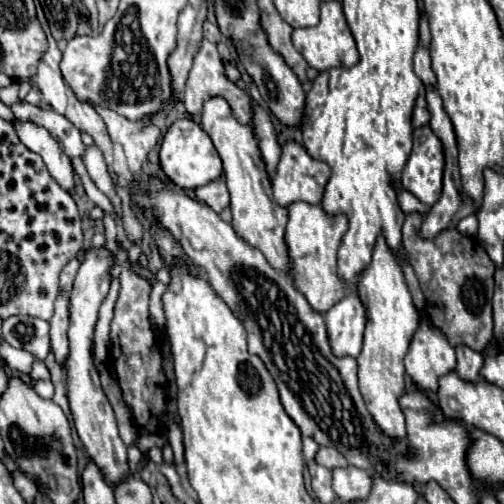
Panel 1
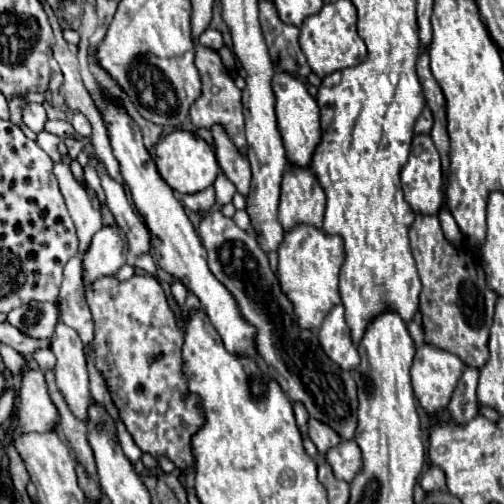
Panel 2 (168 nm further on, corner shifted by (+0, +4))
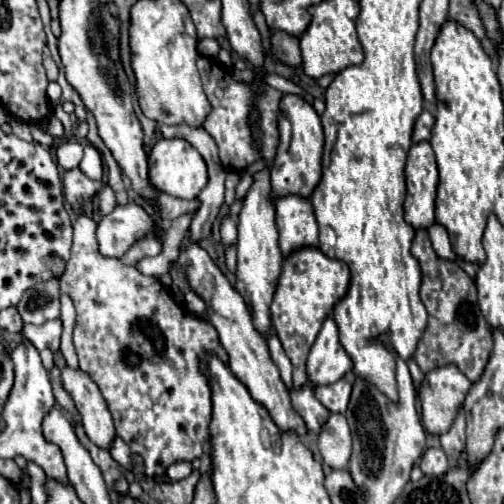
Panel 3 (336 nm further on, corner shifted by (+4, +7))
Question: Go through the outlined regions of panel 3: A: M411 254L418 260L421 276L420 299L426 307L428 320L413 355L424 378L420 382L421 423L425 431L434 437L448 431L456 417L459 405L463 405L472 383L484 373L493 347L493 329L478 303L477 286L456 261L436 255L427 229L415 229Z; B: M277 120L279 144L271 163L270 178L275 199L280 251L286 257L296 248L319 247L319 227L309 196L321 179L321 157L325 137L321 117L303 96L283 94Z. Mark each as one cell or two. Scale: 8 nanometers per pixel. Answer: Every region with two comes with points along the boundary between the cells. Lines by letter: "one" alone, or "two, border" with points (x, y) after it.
A: two, border (424, 373), (441, 364), (453, 363), (473, 382)
B: two, border (308, 197), (288, 192), (274, 198)

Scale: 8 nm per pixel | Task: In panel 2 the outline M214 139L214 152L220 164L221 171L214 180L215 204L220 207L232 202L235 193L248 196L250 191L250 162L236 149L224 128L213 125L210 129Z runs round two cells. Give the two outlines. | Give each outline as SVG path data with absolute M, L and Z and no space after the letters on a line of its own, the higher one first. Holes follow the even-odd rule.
M213 125L210 129L214 139L214 152L220 164L220 168L229 181L236 186L237 193L248 196L250 191L250 162L236 149L230 137L226 135L224 128L220 125Z
M222 170L214 180L213 186L215 189L215 204L218 204L220 207L232 202L235 193L237 193L236 186L229 181Z

